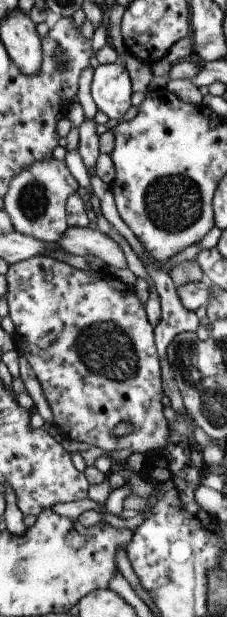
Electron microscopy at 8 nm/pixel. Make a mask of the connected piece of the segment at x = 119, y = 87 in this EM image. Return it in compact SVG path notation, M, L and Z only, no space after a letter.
M120 62L98 65L93 70L90 94L98 111L110 120L123 120L131 112L131 80Z

